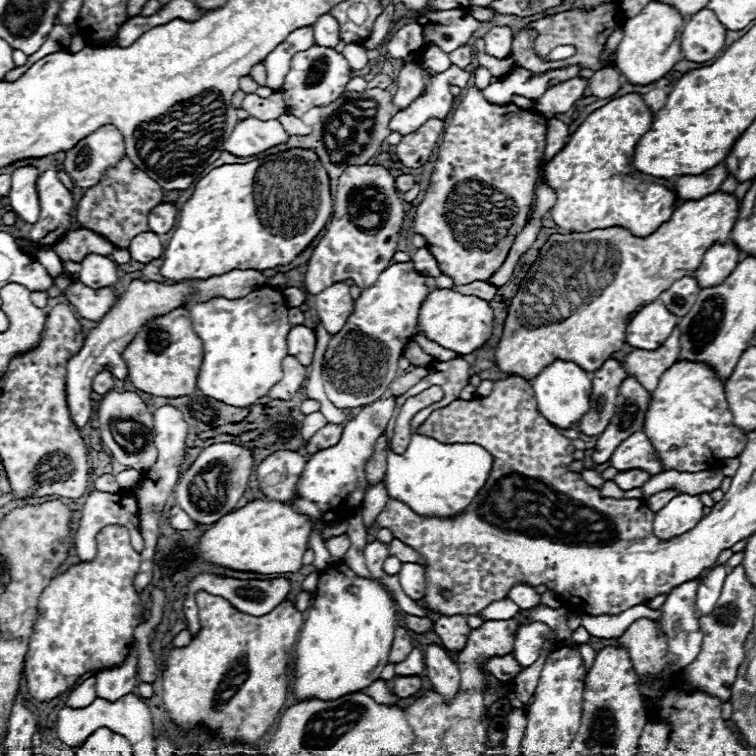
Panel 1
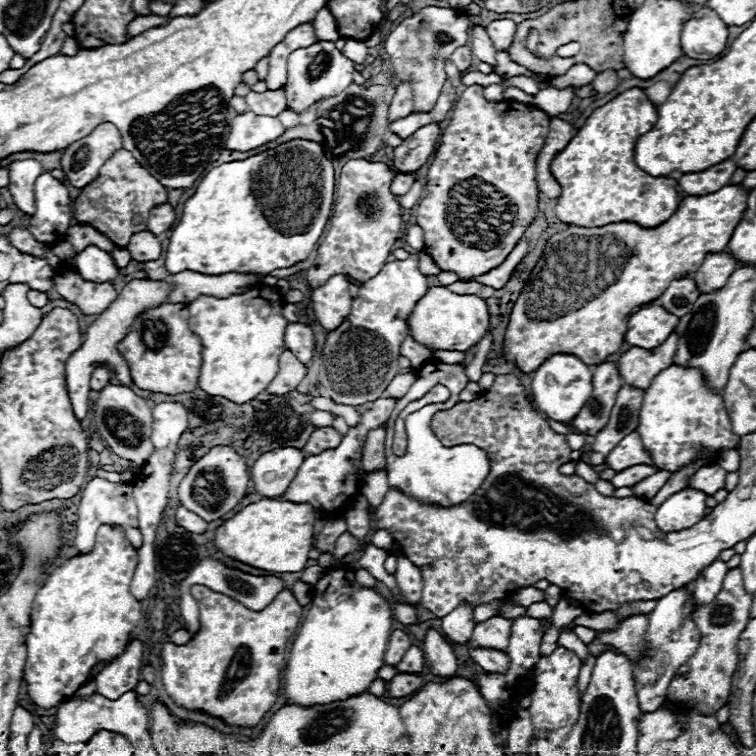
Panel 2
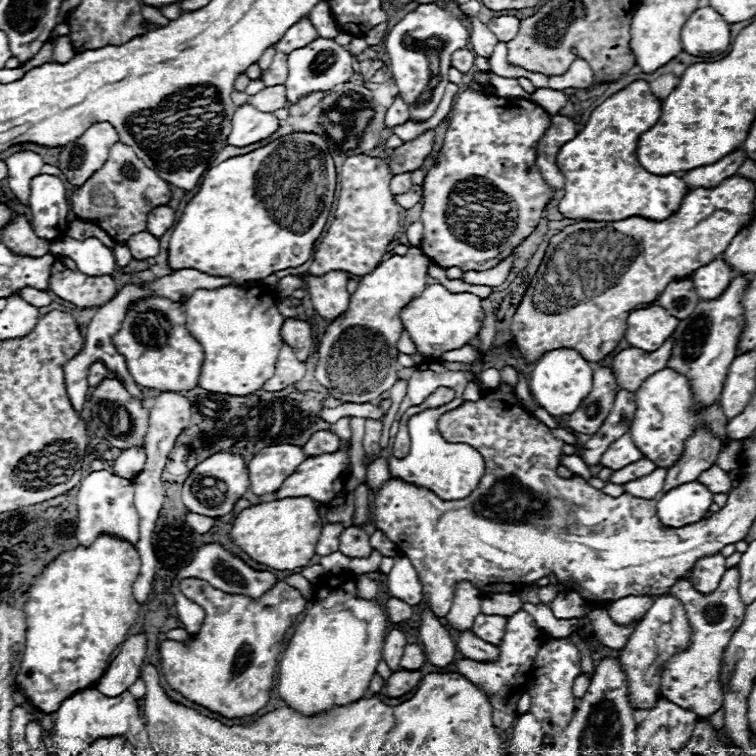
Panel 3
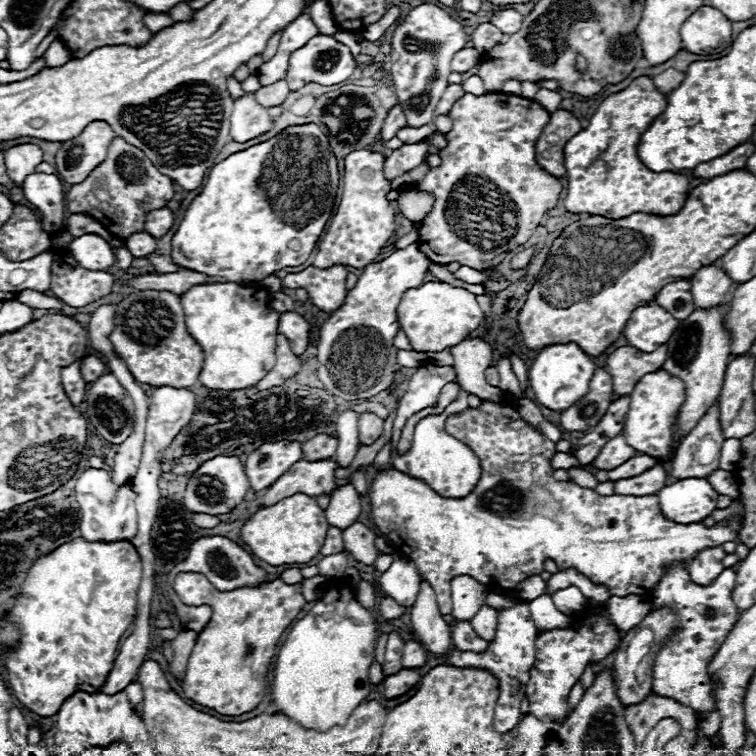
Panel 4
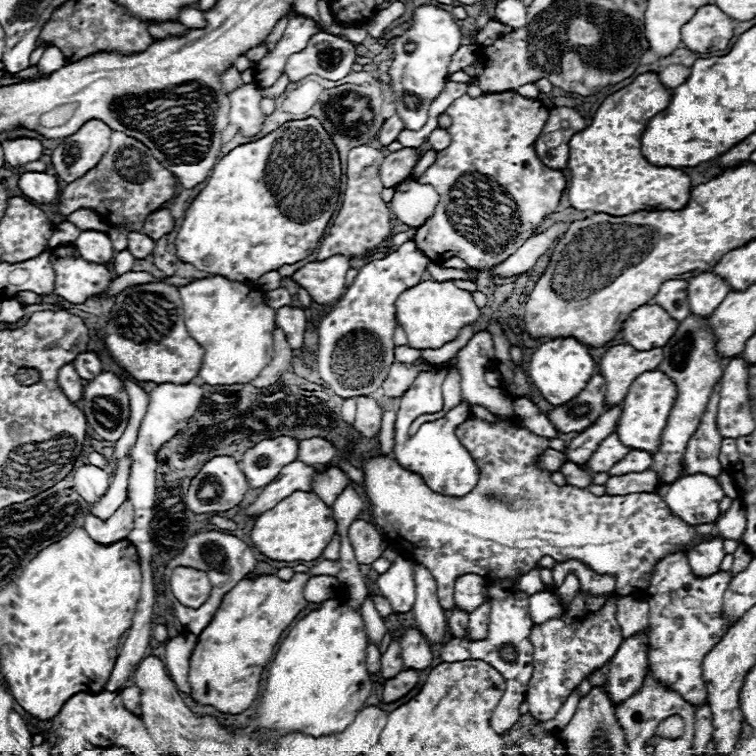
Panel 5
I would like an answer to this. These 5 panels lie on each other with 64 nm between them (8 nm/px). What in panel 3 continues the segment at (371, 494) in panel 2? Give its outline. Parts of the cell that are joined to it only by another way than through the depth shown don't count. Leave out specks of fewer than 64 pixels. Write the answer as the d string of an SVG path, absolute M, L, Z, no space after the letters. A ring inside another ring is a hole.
M382 456L378 460L374 460L370 466L368 466L368 472L366 472L366 482L370 484L372 490L378 490L382 486L382 482L386 482L390 478L390 470L388 470L388 460Z

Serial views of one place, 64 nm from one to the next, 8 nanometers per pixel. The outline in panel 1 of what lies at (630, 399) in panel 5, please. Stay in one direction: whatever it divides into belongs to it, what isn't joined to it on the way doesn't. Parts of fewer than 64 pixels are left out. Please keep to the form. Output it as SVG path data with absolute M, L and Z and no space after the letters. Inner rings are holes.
M688 360L670 366L662 374L658 388L650 392L650 406L642 432L646 432L654 448L658 448L658 456L662 456L666 470L676 472L714 468L724 458L740 456L746 444L746 432L732 424L732 412L726 402L724 384L716 378L712 368Z

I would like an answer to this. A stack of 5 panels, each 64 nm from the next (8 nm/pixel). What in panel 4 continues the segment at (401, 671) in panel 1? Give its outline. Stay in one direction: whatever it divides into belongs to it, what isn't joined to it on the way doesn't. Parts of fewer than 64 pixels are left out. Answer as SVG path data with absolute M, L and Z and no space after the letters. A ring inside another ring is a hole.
M408 640L402 648L402 666L404 668L422 668L428 660L428 652L422 642Z

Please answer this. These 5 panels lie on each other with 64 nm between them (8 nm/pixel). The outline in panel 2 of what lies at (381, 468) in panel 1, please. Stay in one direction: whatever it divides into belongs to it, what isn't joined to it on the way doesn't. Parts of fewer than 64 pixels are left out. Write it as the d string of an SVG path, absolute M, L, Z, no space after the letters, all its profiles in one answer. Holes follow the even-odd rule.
M374 428L374 430L368 432L368 438L366 438L366 444L364 444L364 454L362 454L362 468L366 472L380 470L380 468L386 466L384 438L386 438L384 428Z

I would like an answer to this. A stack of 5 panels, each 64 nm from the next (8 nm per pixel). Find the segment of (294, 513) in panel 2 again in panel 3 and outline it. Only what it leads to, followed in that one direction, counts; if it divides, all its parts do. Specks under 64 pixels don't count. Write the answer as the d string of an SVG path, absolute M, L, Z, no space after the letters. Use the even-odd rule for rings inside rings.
M308 496L282 498L274 502L262 502L246 508L232 528L232 542L248 554L248 558L266 564L274 570L296 570L314 558L318 538L322 534L322 518L318 506Z

